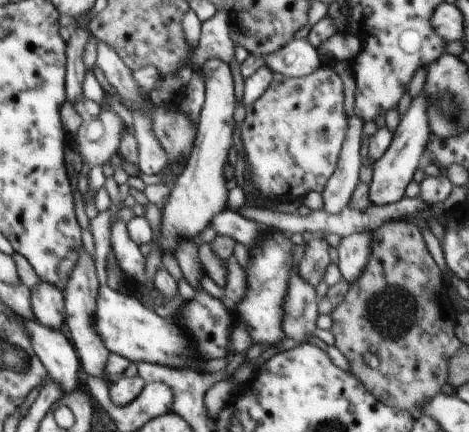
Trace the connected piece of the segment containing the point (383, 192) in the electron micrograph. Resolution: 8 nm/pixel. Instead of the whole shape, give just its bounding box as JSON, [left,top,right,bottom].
[369,92,431,206]

